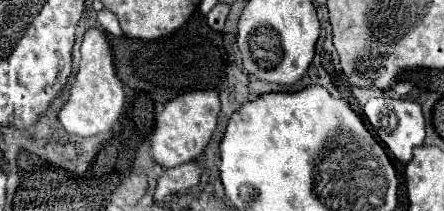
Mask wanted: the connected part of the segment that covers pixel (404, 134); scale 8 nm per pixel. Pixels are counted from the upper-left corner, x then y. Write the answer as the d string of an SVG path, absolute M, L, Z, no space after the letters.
M374 96L366 102L364 112L380 136L380 140L390 148L396 160L400 162L410 162L412 150L416 146L424 144L424 116L422 116L422 106L414 100L402 100L402 98L388 98L388 96Z

